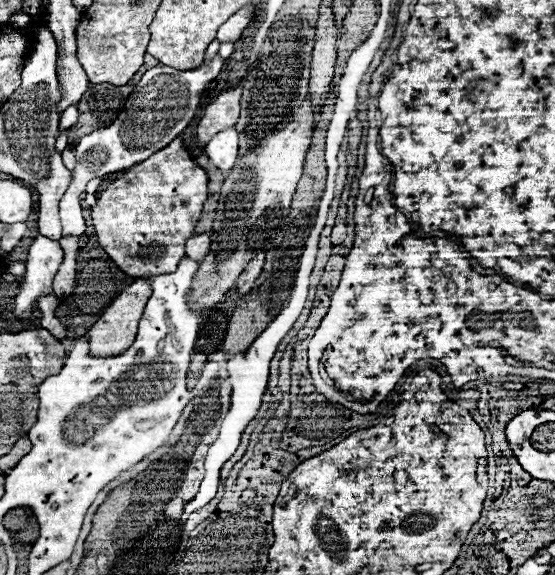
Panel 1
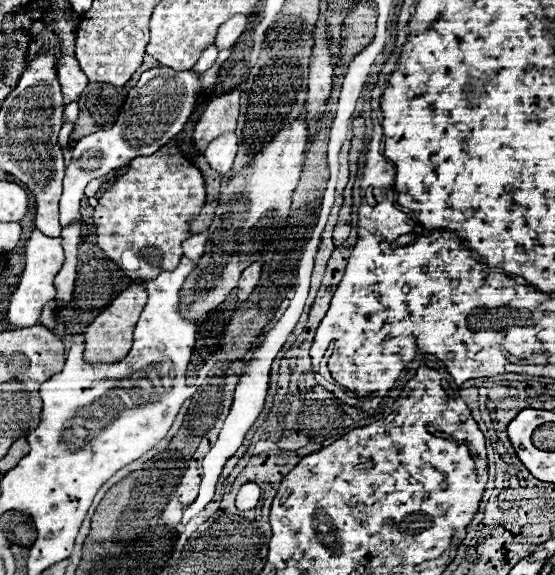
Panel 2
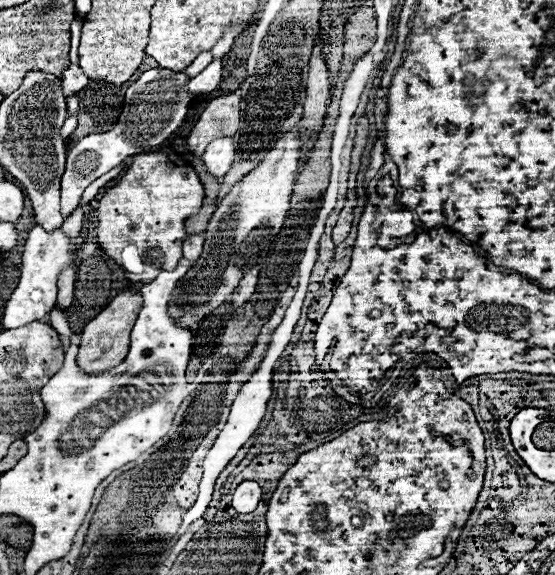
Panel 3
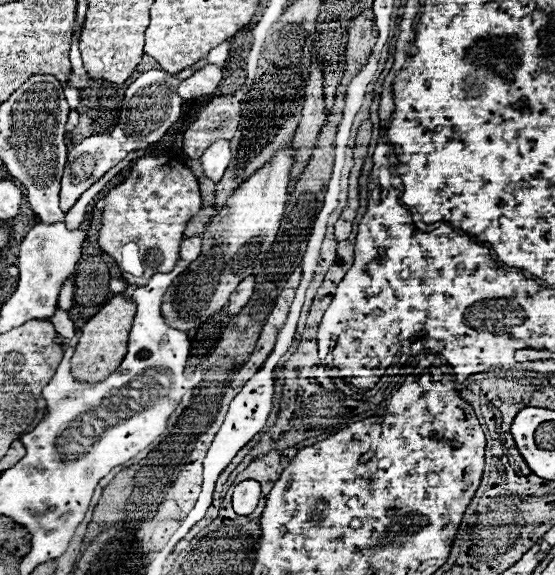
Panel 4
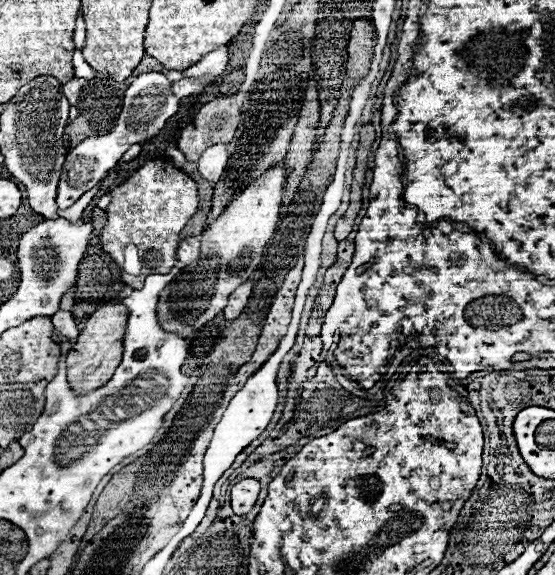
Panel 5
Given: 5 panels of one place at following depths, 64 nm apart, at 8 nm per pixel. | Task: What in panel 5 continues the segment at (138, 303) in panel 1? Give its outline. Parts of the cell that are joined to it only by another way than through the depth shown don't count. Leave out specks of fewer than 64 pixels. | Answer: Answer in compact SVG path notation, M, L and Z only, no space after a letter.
M104 304L88 318L74 348L66 356L68 384L76 394L88 394L104 386L114 376L116 366L122 360L122 334L126 320L128 320L128 310L122 304Z

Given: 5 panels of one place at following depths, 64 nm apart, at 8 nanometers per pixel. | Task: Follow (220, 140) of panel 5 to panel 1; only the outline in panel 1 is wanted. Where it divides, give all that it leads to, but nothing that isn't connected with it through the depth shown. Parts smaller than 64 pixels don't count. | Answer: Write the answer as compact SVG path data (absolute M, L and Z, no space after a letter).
M234 88L234 90L222 92L220 96L214 98L212 104L206 106L206 112L196 126L196 134L202 146L206 146L206 142L210 142L210 138L216 136L218 132L232 128L236 124L238 112L240 112L240 96L242 96L242 90Z

